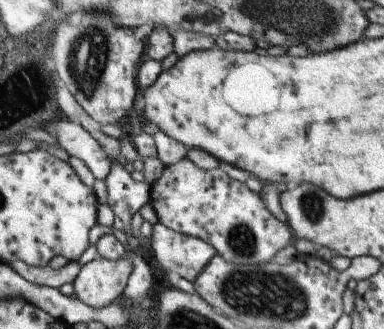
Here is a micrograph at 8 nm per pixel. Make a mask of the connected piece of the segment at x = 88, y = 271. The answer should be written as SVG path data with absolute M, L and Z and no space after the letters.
M98 255L81 267L73 282L74 290L88 306L106 308L114 304L126 290L132 268L134 266L127 255L120 260L110 260Z

